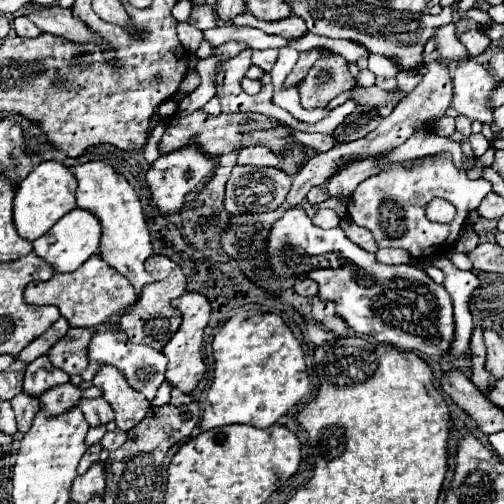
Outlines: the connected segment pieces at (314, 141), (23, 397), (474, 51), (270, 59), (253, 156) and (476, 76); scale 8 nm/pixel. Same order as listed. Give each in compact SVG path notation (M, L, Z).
M296 129L292 130L292 134L296 136L304 146L311 146L318 150L318 152L327 152L334 146L335 140L330 135L324 135L322 133L305 133Z
M24 390L14 396L12 400L12 410L16 414L16 420L18 420L18 432L28 432L28 428L32 426L32 420L34 420L34 414L40 406L40 398L36 396L28 396Z
M468 30L468 32L460 34L458 38L466 46L470 56L478 56L490 46L490 38L486 34L482 34L482 30Z
M254 50L252 64L260 66L264 72L270 72L276 62L276 56L278 56L278 50Z
M248 146L238 150L238 164L280 168L280 156L276 156L274 152L268 152L268 148L264 146Z
M468 60L454 70L452 84L452 106L458 110L458 114L468 116L470 120L486 122L492 126L494 134L498 134L500 130L492 124L492 108L486 104L490 92L496 88L496 80L492 78L492 74L482 64Z

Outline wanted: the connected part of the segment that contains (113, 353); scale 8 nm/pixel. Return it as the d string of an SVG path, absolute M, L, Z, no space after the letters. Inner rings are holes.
M98 332L92 336L92 342L88 346L88 368L84 370L82 378L84 380L92 380L94 374L96 374L96 362L106 362L106 364L112 364L116 368L120 368L128 380L128 384L142 392L150 402L156 398L156 390L160 388L160 384L166 380L164 378L164 372L166 372L166 360L164 360L164 354L150 348L150 346L140 346L140 344L132 344L130 340L122 338L122 334L116 338L114 334L110 332Z

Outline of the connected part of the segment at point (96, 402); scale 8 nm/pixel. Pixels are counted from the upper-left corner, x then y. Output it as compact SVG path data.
M100 396L100 398L82 398L80 400L80 410L84 412L86 420L90 426L100 426L100 424L108 424L110 420L114 420L114 412L112 406Z

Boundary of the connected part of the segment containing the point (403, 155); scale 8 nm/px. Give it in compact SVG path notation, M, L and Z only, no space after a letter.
M420 130L415 132L402 146L394 148L390 154L380 156L382 162L398 162L398 160L410 160L410 158L422 158L432 156L440 152L450 152L454 165L466 170L463 165L463 153L461 144L451 138L440 137L432 131Z

